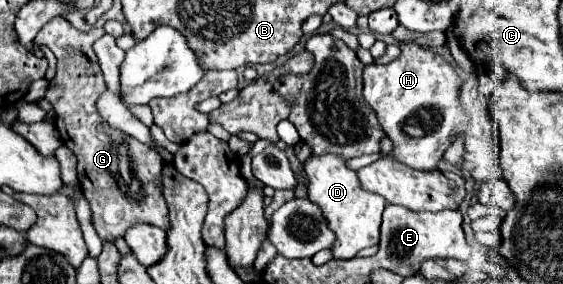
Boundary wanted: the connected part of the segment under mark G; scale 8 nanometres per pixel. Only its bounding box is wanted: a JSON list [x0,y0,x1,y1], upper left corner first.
[35,17,165,241]

